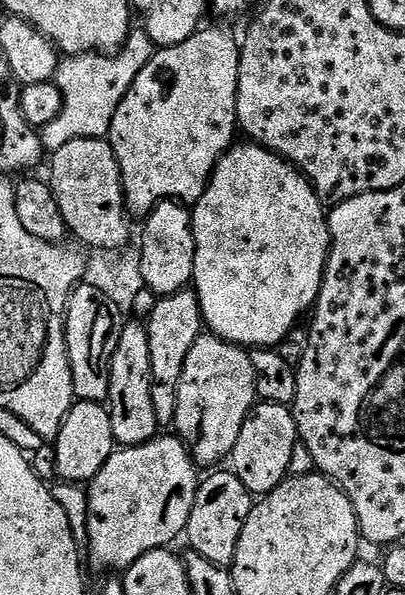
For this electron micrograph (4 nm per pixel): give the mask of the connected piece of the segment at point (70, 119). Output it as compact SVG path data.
M132 30L124 47L115 54L83 52L80 56L61 59L54 82L62 94L62 110L58 118L42 130L45 149L54 153L66 146L66 142L74 142L78 138L105 139L122 98L126 98L130 86L134 86L134 78L142 74L142 66L150 62L153 51L154 45L147 32Z

